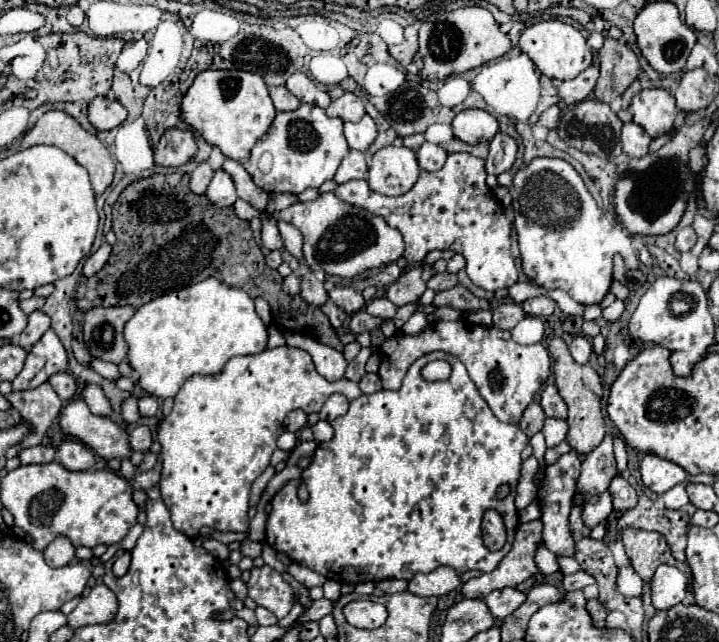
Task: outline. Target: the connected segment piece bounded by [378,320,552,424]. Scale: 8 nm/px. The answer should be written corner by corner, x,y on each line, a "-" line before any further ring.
436,322
422,330
416,336
406,336
402,332
394,334
382,344
380,352
380,378
384,390
398,390
406,370
424,354
430,354
434,350
448,352
464,362
468,368
470,378
478,386
482,398
488,402
492,412
502,422
518,424
522,418
522,412
526,406
534,400
536,392
542,388
542,384
550,376
550,354
542,342
520,346
510,338
508,330
498,330
494,326
478,326
470,322

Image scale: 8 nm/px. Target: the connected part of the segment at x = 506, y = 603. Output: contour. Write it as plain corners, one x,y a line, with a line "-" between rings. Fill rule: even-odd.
516,588
494,590
484,598
484,602
488,604
488,608
496,620
504,620
506,616
510,616
516,608
520,608
524,604
524,600
526,600
526,592
520,592

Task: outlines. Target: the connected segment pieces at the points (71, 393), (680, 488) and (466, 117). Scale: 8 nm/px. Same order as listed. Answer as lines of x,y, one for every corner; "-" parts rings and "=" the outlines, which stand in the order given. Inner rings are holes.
58,372
58,374
50,376
48,382
52,384
54,392
56,392
64,402
70,402
70,400
76,396
76,392
78,392
76,378
74,378
72,374
68,374
68,372
=
676,484
676,486
670,488
668,492
664,492
664,494
662,494
662,500
664,500
666,508
672,508
672,510
676,510
676,508
680,508
680,506
684,506
684,504
690,502
684,484
=
462,110
452,120
452,130
456,130
456,138
466,144
490,142
498,132
498,122
484,110

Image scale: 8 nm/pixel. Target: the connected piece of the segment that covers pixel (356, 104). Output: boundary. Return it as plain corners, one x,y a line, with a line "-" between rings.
344,92
338,100
334,100
328,108
326,108
326,114
328,116
338,116
342,120
350,120
350,122
356,122
360,120
366,110
364,110
364,102
352,94
352,92

